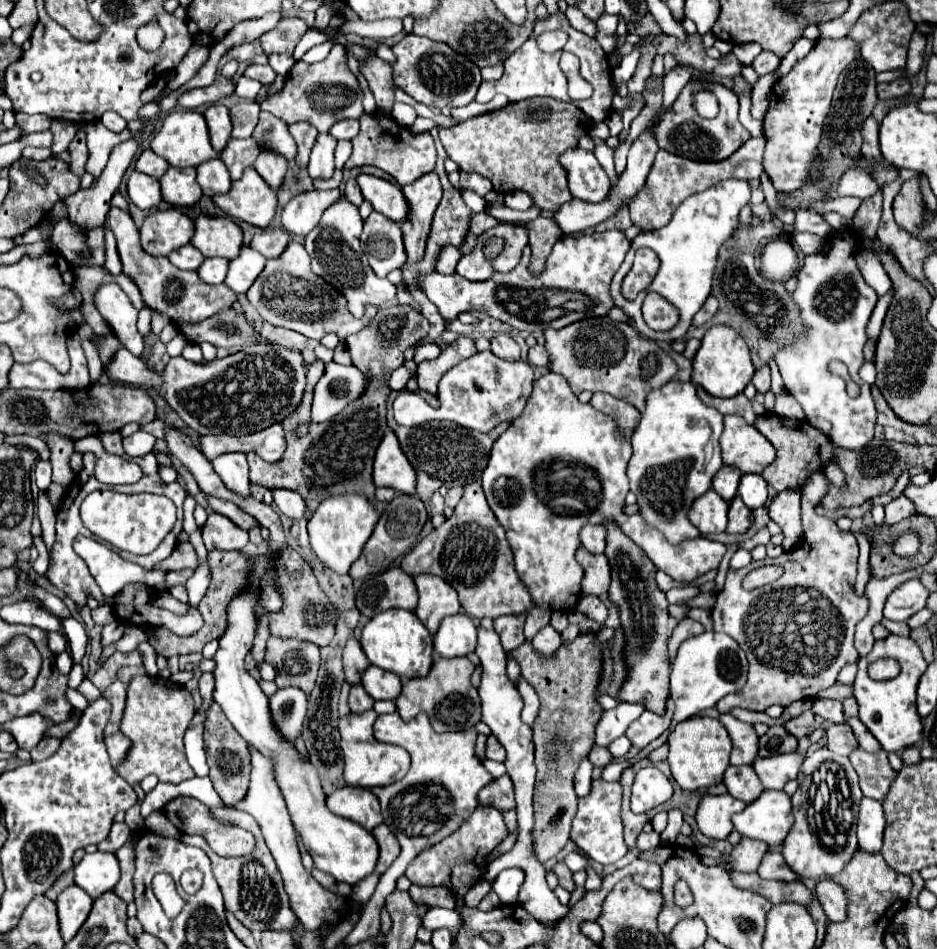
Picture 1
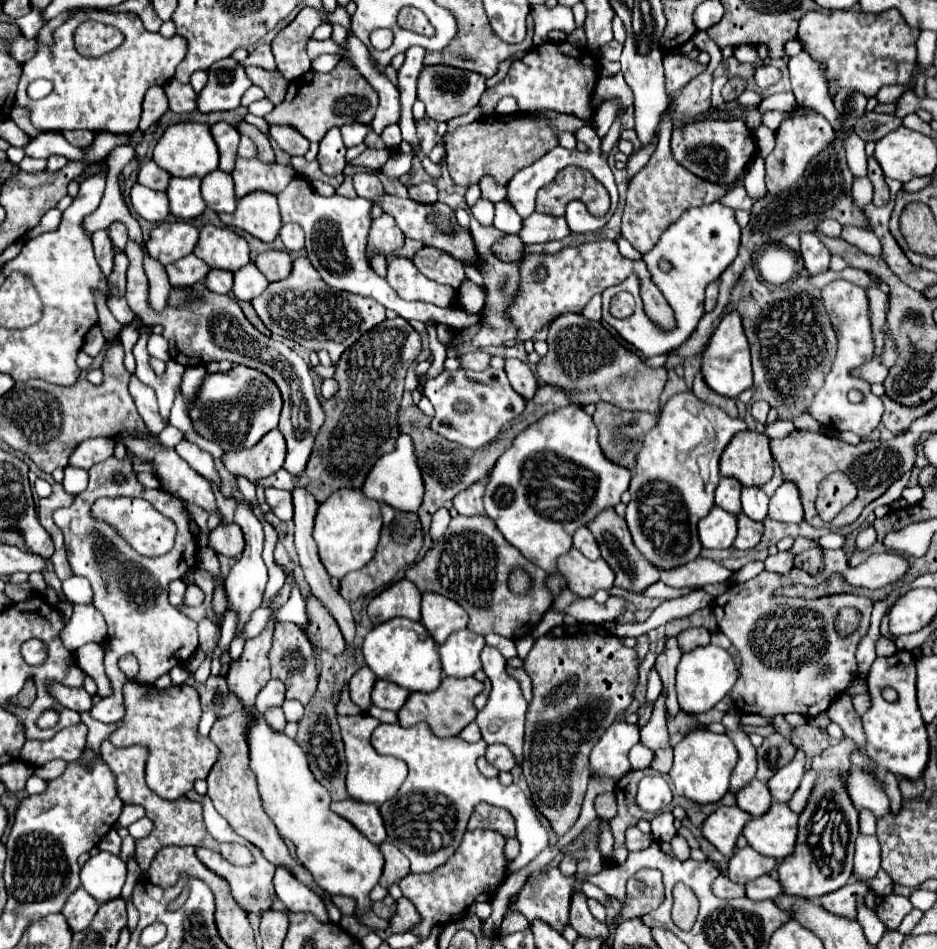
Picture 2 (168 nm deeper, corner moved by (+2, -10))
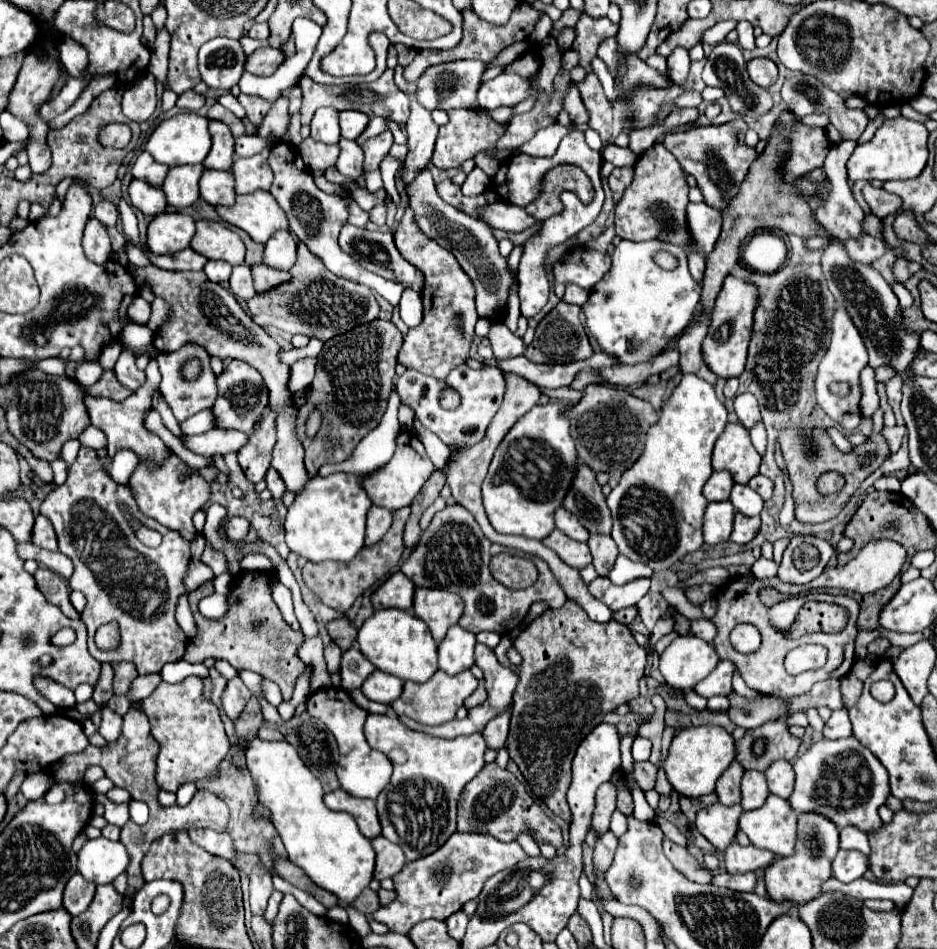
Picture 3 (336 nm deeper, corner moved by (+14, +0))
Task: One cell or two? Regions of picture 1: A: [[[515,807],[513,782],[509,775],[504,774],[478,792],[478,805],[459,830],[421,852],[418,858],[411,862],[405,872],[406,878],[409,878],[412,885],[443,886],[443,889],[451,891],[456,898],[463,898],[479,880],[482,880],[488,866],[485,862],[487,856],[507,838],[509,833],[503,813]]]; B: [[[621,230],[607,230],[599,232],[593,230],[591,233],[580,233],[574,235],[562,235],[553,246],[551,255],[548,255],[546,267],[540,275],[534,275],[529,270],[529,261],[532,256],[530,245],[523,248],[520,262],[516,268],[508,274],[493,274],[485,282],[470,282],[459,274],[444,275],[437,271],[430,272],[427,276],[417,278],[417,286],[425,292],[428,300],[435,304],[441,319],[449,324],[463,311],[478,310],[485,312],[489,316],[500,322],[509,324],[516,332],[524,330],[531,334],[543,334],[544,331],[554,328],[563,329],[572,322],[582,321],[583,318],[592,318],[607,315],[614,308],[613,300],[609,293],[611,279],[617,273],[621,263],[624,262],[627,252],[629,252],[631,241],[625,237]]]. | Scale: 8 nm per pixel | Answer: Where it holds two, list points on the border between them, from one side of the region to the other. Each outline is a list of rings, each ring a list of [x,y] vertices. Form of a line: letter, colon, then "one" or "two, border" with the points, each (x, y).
A: two, border (478, 805), (493, 805), (502, 813)
B: one

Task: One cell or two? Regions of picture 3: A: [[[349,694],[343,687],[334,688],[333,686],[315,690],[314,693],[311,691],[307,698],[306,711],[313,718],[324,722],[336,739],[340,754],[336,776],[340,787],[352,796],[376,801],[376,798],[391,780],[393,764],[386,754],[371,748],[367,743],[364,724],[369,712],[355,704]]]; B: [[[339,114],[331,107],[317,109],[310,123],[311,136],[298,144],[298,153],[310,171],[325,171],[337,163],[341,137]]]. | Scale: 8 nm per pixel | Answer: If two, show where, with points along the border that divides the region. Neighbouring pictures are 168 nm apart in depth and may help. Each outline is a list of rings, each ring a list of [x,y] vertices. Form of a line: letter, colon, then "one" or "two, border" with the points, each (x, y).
A: one
B: two, border (311, 135), (314, 139), (337, 145)

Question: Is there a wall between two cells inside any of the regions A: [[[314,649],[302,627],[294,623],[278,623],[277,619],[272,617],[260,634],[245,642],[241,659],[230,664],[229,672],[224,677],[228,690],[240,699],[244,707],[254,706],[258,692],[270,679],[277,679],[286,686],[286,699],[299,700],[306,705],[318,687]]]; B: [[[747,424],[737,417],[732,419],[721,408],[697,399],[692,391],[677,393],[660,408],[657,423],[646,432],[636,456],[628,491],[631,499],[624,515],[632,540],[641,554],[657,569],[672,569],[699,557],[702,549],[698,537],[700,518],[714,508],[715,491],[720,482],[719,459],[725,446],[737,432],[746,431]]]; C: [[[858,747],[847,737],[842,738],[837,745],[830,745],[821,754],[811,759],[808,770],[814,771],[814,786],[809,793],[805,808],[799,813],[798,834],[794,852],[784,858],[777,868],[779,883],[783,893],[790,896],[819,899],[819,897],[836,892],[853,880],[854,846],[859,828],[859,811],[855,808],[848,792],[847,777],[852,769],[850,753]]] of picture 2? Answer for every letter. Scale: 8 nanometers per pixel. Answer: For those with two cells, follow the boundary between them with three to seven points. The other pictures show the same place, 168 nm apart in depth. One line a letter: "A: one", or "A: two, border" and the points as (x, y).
A: two, border (277, 622), (273, 628), (270, 649), (268, 651), (269, 673), (272, 678)
B: one
C: one

